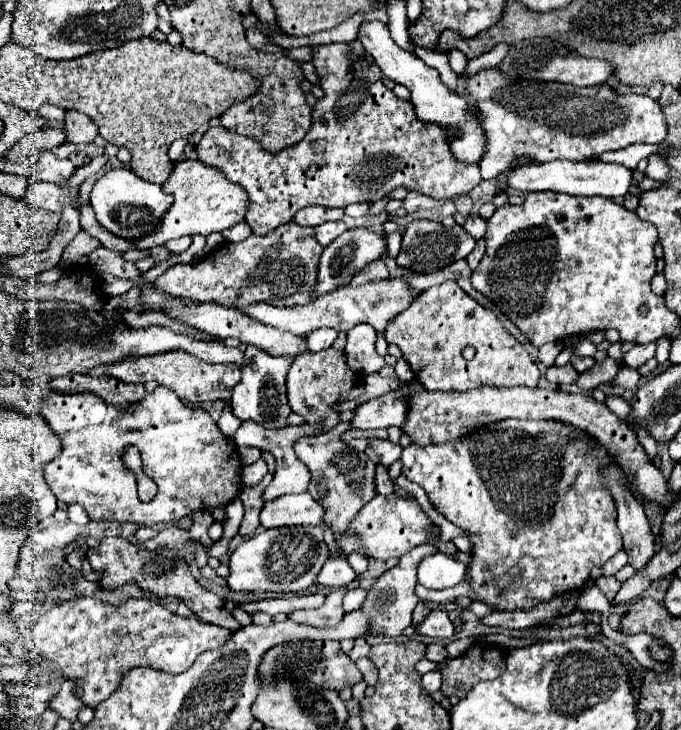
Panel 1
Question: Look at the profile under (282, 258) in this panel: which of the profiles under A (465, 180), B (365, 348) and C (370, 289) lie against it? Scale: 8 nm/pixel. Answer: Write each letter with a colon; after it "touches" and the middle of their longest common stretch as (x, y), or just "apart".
A: touches (271, 229)
B: apart
C: touches (274, 304)

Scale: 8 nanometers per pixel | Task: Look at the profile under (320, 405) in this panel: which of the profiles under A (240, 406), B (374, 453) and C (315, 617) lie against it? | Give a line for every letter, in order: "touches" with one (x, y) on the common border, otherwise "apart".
A: touches (285, 387)
B: apart
C: apart

